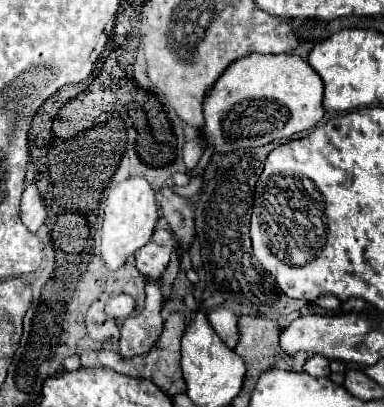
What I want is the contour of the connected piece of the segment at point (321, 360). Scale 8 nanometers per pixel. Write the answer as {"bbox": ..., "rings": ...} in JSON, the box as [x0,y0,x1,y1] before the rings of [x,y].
{"bbox":[304,356,330,378],"rings":[[[310,356],[308,362],[304,364],[304,370],[308,374],[312,374],[314,378],[320,378],[320,376],[330,376],[330,368],[328,368],[328,360],[324,356]]]}

